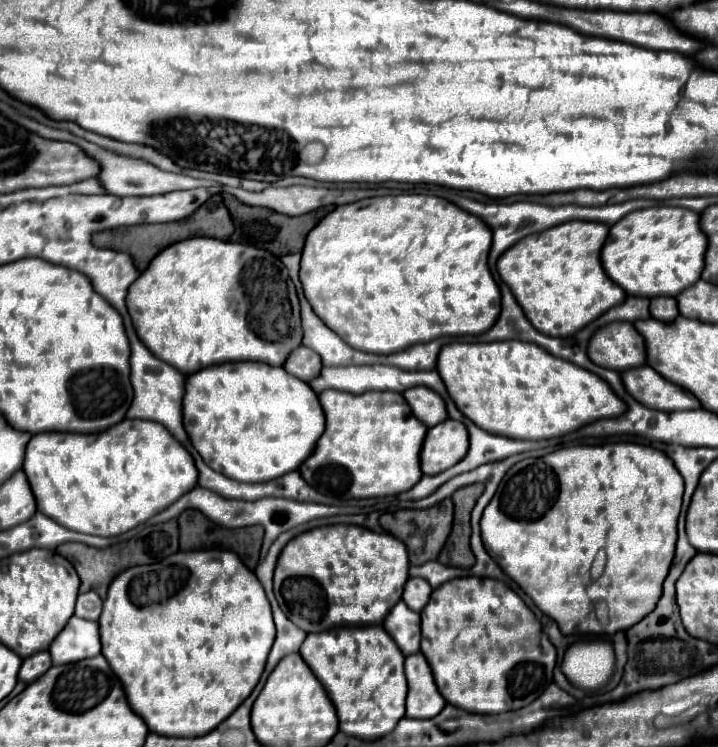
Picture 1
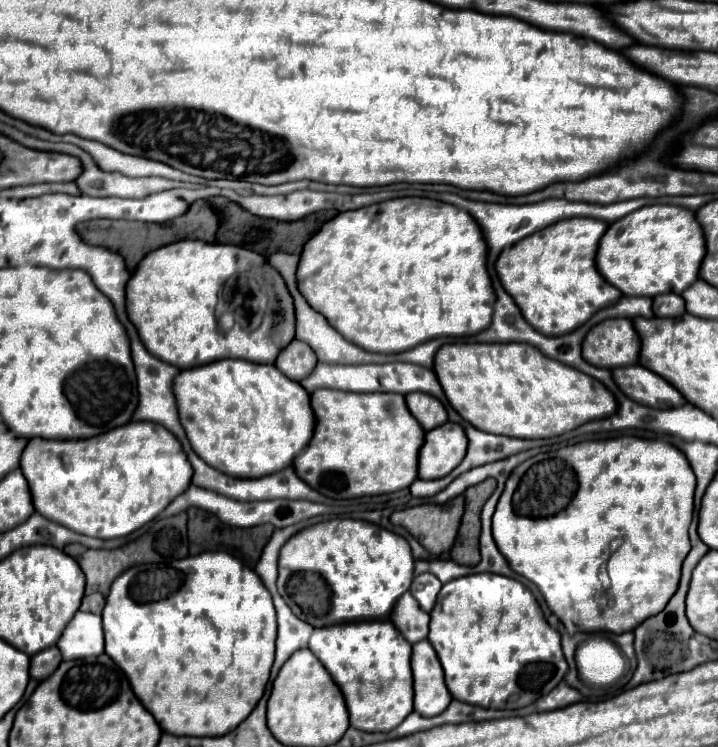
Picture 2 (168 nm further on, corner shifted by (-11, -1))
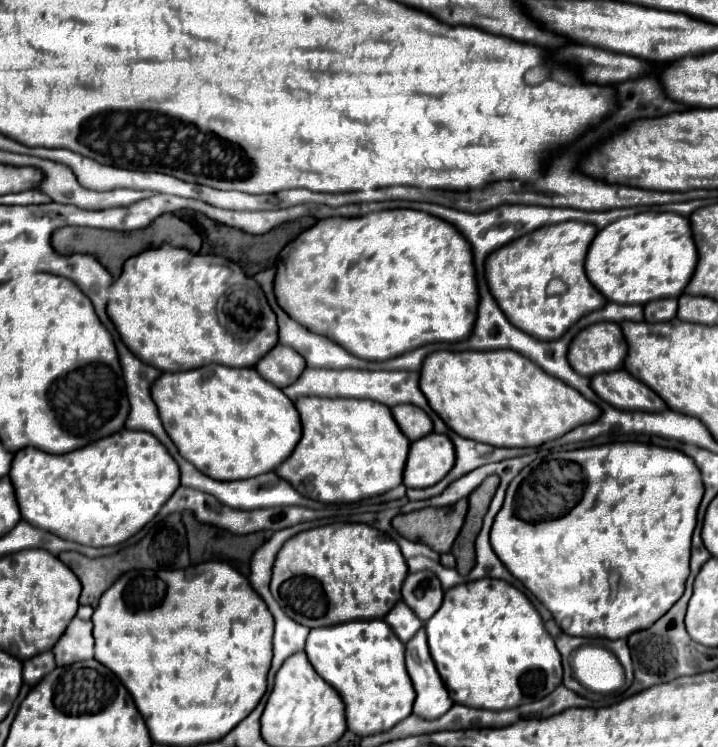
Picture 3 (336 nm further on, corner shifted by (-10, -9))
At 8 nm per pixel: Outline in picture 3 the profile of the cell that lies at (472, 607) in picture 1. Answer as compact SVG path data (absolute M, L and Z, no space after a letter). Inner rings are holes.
M481 578L447 590L439 612L425 622L425 632L435 666L449 690L451 700L457 704L499 712L541 700L561 684L561 654L545 630L539 612L521 590L503 580Z

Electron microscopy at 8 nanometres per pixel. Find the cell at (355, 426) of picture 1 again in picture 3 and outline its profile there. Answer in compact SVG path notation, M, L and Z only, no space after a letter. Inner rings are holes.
M303 396L295 402L295 406L303 424L303 438L299 440L293 454L283 464L279 464L275 472L297 492L319 502L341 504L379 496L403 484L403 464L407 460L411 440L399 432L395 418L391 416L391 408L383 408L383 404L375 404L371 400L327 400L319 396Z

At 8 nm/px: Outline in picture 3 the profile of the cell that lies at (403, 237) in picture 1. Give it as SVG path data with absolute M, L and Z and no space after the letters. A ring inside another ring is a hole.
M407 208L317 222L283 248L277 262L275 296L293 320L329 340L333 336L333 342L363 360L391 360L431 342L467 340L479 306L471 244L447 220Z

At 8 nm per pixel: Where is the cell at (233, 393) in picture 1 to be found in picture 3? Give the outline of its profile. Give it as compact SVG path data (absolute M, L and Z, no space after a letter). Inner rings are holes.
M203 366L203 368L195 368L191 372L177 372L177 374L163 374L151 388L151 396L159 408L159 416L163 422L163 428L167 430L167 434L171 436L171 440L175 442L175 446L179 448L181 456L187 458L191 464L195 464L203 474L207 476L215 476L215 480L241 480L241 478L253 478L265 472L273 472L283 460L287 460L287 456L291 456L291 452L295 450L295 446L301 440L301 420L299 420L299 412L293 404L291 398L285 396L285 392L281 388L277 388L275 384L263 380L259 376L259 372L255 368L229 368L229 366Z

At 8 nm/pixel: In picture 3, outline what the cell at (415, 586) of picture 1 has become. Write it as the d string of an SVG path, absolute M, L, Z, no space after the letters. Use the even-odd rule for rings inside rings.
M415 572L409 574L403 584L403 602L423 620L427 622L441 606L443 588L433 572Z

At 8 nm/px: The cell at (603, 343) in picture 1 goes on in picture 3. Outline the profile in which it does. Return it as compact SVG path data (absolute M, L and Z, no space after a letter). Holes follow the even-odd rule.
M599 322L581 330L569 346L569 364L581 376L621 370L627 358L627 342L621 326Z

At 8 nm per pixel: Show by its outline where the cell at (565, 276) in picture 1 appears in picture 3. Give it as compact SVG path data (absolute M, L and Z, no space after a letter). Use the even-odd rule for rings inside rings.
M559 222L547 228L539 228L499 250L495 250L485 262L485 278L493 298L503 314L513 324L537 340L557 340L579 318L601 310L607 300L593 288L585 276L585 256L593 242L597 228L583 222ZM559 278L567 284L567 292L559 296L547 296L545 288L549 280Z

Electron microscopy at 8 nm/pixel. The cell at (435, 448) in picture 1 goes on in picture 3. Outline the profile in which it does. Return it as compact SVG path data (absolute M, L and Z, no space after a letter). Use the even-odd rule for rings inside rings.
M431 432L415 440L405 464L403 484L407 488L427 488L447 476L455 464L455 446L447 434Z

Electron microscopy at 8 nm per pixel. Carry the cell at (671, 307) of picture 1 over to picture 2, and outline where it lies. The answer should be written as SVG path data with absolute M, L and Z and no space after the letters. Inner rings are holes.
M680 294L654 296L652 300L654 300L654 304L652 304L654 316L682 316L686 312L684 300Z

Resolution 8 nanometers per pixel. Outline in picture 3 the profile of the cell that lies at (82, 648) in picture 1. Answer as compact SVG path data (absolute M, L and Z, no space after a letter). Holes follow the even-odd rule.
M73 618L71 624L67 626L65 634L59 638L55 644L55 662L57 666L63 664L73 664L75 660L87 660L93 658L95 654L95 644L93 644L93 624L87 620Z

